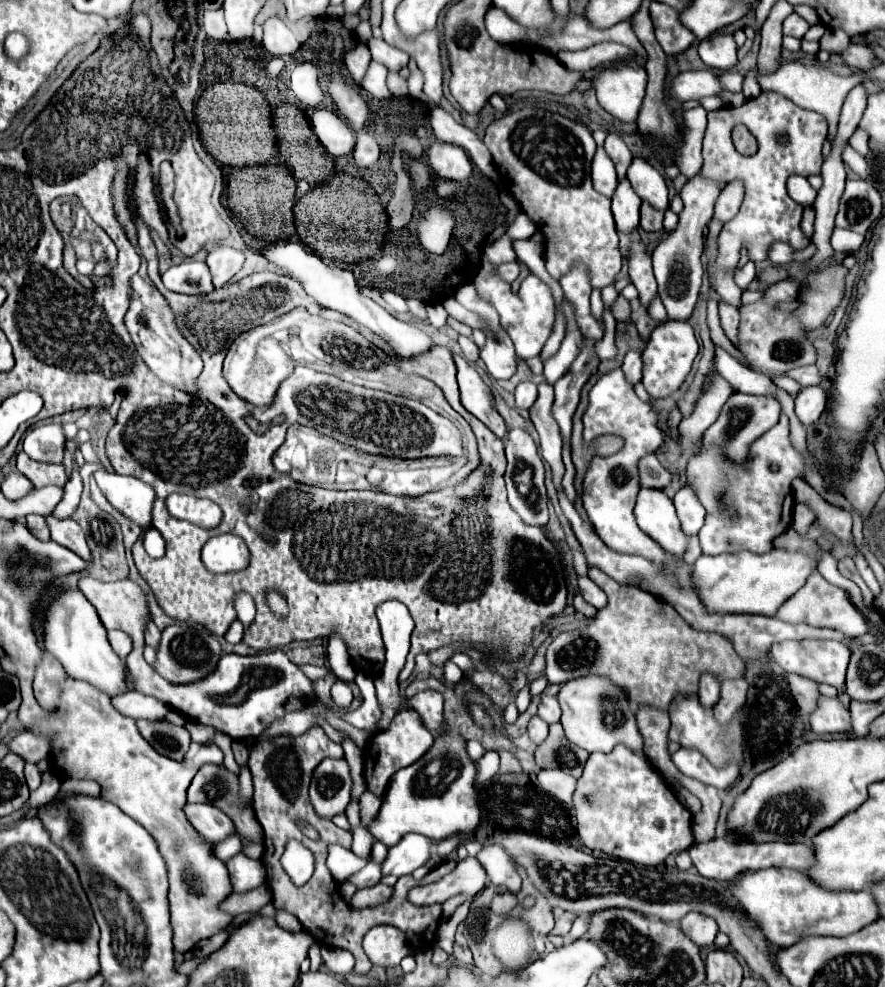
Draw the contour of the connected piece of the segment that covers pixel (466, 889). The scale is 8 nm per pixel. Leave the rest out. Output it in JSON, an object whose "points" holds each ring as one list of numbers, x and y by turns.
{"points":[[468,856,460,860,456,868,442,880,412,888,408,892,408,900,418,906,428,906,428,904,442,904,456,894,466,894,474,898,486,884,488,884,486,872,482,870,482,866,478,866,476,858]]}

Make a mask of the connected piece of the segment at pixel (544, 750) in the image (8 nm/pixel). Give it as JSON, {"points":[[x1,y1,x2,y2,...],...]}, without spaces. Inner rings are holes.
{"points":[[552,724,548,738,536,748,536,764,540,768,562,768,574,778,580,778,588,756,586,750,566,738,560,724]]}

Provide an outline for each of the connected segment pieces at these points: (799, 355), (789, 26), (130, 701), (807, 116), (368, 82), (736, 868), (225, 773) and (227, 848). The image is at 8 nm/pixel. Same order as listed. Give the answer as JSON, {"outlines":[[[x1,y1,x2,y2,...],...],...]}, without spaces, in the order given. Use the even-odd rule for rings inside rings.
{"outlines":[[[790,276,766,288,764,300,740,308,742,318,740,318,736,348,744,356,750,368,760,370,760,372,766,372,766,370,786,372,786,370,816,362,816,350,812,346,812,340,808,338,808,334,802,334,802,328,798,326,798,322,794,322,792,314,774,310,774,302,792,302,792,294,798,292,798,286,800,282]],[[790,14,790,16,784,20,784,34,786,34,786,36,802,38,808,28,810,28,810,24,808,24,804,18,800,18,798,14]],[[128,690,126,694,122,696,116,696,112,700,114,708,118,708,124,716,130,716,134,720,138,718,152,718,152,720,160,720,164,718,170,708,166,704,162,704,162,700,156,700,156,698,150,698,150,696,144,696,144,694,138,694,136,690]],[[762,92,758,98,746,100,740,108,720,108,716,112,708,112,708,126,704,134,702,156,704,164,700,174,718,182,718,186,726,186,732,180,740,180,744,184,744,200,740,212,722,226,718,236,718,258,714,262,712,284,722,300,740,308,740,290,732,282,732,274,724,272,732,268,740,258,740,248,748,246,748,258,752,262,768,260,770,246,774,242,786,242,794,250,802,250,808,246,808,238,800,230,802,206,796,204,786,192,786,180,794,174,814,176,820,174,824,156,822,146,828,136,828,122,818,112,808,112,796,106,782,94],[734,120,746,124,754,138,758,140,758,152,754,156,742,156,734,150,730,140,730,132,734,128]],[[372,60,370,68,368,68,368,72,366,72,368,76,366,76,366,80,362,82,362,88,364,88,368,94,372,94,374,98,388,100,388,98,386,98,387,73,388,70,386,66,382,66,382,64,378,64,378,62]],[[714,838,706,844,694,844,690,850,692,862,696,870,712,880,722,882,734,882,742,872,756,872,764,868,792,868,792,870,804,870,810,866,812,860,812,846,806,844,786,844,786,842,772,842,772,844,754,844,754,842,728,842,724,838]],[[202,766,188,788,188,802,204,802,220,808,236,820,242,836,262,842,262,826,258,826,252,808,246,808,238,800,238,776,224,766]],[[234,834,232,836,228,836,226,840,222,840,222,842,216,842,216,844,212,844,212,850,214,850,214,856,216,858,220,858,222,862,226,862,228,858,232,858,234,854,238,854,240,852,240,840,238,838,234,838]]]}

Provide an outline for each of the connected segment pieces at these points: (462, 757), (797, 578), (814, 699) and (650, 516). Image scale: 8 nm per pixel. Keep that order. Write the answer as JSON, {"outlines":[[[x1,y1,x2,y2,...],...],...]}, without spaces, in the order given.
{"outlines":[[[444,730,440,736,436,736,434,746,418,762,394,774,382,798,380,812,366,826,366,830,374,836,374,840,388,848,398,844,408,832,416,832,432,840,444,840,452,834,468,834,480,824,474,776,476,766,466,754,466,742,452,730]],[[742,550,718,556,702,554,690,570,690,580,708,614,774,616,778,606,806,584,806,578,814,568,814,558,806,558,804,554,788,554,786,550,754,554]],[[788,674,788,684,790,684,790,692,792,692,800,712,810,716,814,712,814,708,818,706,818,698,820,698,818,682,798,676,798,674]],[[640,488,634,516,638,526,660,546,664,546,666,552,676,556,684,554,688,538,682,536,674,504,664,490]]]}

